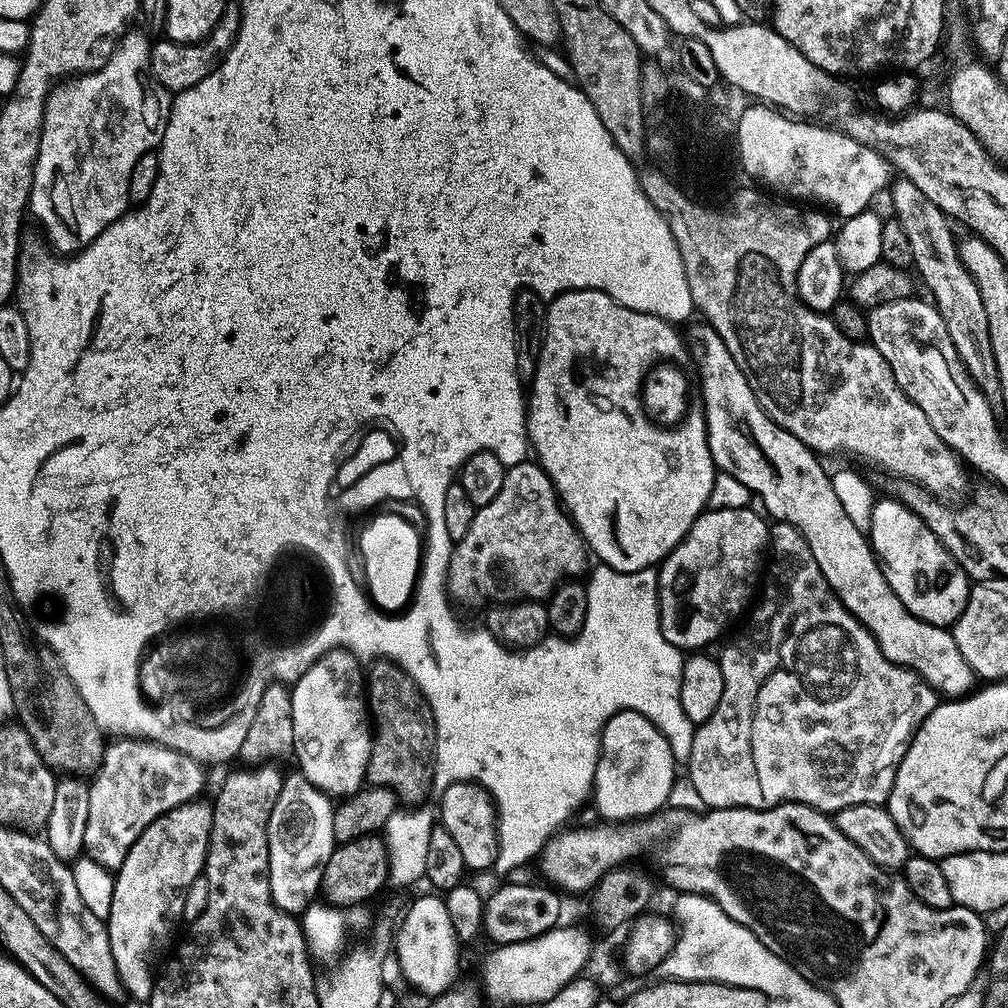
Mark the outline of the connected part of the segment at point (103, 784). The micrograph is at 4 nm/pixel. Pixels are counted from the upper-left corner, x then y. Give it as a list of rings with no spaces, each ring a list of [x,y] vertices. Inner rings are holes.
[[[144,738],[117,739],[109,743],[99,768],[91,777],[89,818],[83,851],[89,859],[120,865],[128,848],[152,822],[165,812],[195,800],[204,788],[204,768],[189,756]]]

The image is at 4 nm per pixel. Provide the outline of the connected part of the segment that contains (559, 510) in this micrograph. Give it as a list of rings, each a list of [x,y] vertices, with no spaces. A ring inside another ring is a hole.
[[[539,463],[511,465],[504,473],[502,490],[494,502],[488,504],[488,512],[477,507],[476,513],[480,520],[470,522],[466,538],[455,541],[448,563],[446,587],[449,597],[457,605],[487,605],[491,602],[505,606],[513,602],[544,602],[565,583],[566,578],[585,575],[590,549],[562,507],[552,480]]]

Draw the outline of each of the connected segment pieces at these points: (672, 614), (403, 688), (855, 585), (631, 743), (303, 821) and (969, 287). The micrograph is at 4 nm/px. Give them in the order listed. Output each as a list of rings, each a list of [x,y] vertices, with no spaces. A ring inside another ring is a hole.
[[[747,507],[738,510],[714,508],[701,512],[684,536],[684,541],[659,565],[660,625],[666,642],[681,650],[707,649],[704,647],[711,640],[718,639],[723,634],[724,627],[735,616],[743,617],[746,609],[753,603],[758,592],[758,581],[762,576],[762,565],[766,560],[766,549],[770,544],[770,524],[759,511],[752,511],[751,507]]]
[[[380,662],[372,667],[366,672],[366,703],[376,733],[367,779],[373,785],[391,789],[401,805],[423,805],[432,784],[435,750],[435,720],[430,706],[403,668],[391,662]]]
[[[699,322],[700,324],[689,323],[687,325],[688,332],[686,331],[686,347],[691,363],[694,365],[695,375],[698,377],[698,387],[700,395],[704,401],[704,421],[708,427],[708,445],[710,446],[710,454],[712,455],[712,461],[715,462],[717,469],[721,472],[729,472],[732,476],[738,478],[742,482],[742,486],[746,486],[754,493],[758,500],[764,503],[763,511],[767,513],[773,521],[783,522],[786,524],[794,525],[801,534],[804,535],[804,541],[810,546],[810,550],[814,554],[814,562],[818,562],[818,570],[826,578],[826,582],[832,587],[839,598],[848,607],[849,612],[860,621],[861,624],[867,628],[868,633],[876,639],[878,646],[882,650],[884,657],[892,664],[899,664],[902,668],[910,668],[921,680],[925,680],[928,685],[934,689],[941,697],[944,698],[963,698],[973,691],[974,685],[972,683],[978,680],[975,672],[966,662],[966,658],[962,658],[962,650],[958,650],[958,646],[954,642],[951,631],[947,627],[931,624],[929,620],[921,620],[919,615],[910,610],[906,610],[906,606],[900,601],[900,596],[894,594],[892,587],[888,585],[888,580],[884,577],[884,570],[879,560],[876,559],[876,553],[872,550],[869,537],[860,533],[861,525],[857,521],[852,520],[846,514],[846,510],[842,510],[842,502],[838,502],[838,494],[834,494],[834,486],[832,485],[832,477],[824,468],[819,464],[817,453],[812,449],[806,447],[804,443],[798,438],[794,438],[794,434],[790,434],[780,424],[776,423],[771,416],[768,415],[768,409],[762,403],[760,405],[761,397],[758,395],[757,389],[750,383],[748,376],[744,373],[744,369],[740,367],[740,364],[730,354],[730,350],[726,350],[726,342],[718,333],[716,333],[712,325],[707,322]]]
[[[637,712],[614,714],[600,735],[600,757],[592,783],[596,808],[608,822],[638,820],[659,812],[669,803],[676,771],[672,747],[647,718]]]
[[[285,775],[268,823],[268,881],[272,900],[280,911],[302,914],[317,899],[324,867],[337,847],[333,801],[304,776]]]
[[[904,177],[895,179],[890,186],[890,192],[892,188],[892,204],[896,210],[894,216],[902,226],[902,230],[905,231],[906,238],[909,239],[910,250],[912,256],[913,269],[916,268],[919,276],[930,290],[932,296],[932,302],[936,305],[939,313],[942,314],[943,321],[947,323],[947,330],[952,337],[959,335],[959,328],[966,331],[967,338],[973,340],[976,346],[976,352],[980,360],[980,372],[982,374],[982,390],[988,400],[988,404],[991,406],[992,413],[998,418],[1003,415],[1003,410],[1006,408],[1006,402],[1002,398],[1000,380],[998,379],[997,363],[994,360],[994,354],[990,345],[989,327],[987,325],[986,310],[982,305],[981,291],[978,290],[976,280],[969,274],[966,267],[963,266],[960,257],[958,256],[958,242],[954,240],[952,234],[951,221],[947,217],[940,207],[935,206],[934,202],[931,202],[918,186],[914,186],[912,182]]]

